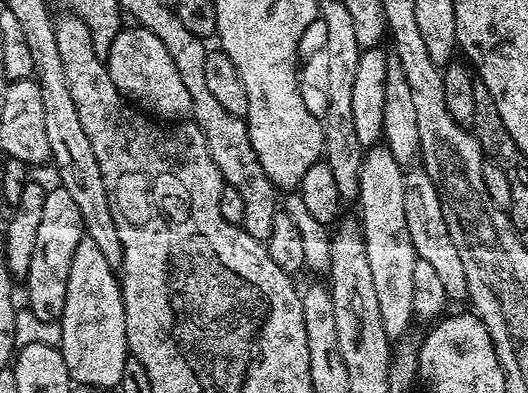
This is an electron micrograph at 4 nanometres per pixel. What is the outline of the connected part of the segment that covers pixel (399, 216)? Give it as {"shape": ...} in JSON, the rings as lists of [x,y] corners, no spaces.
{"shape":[[[375,145],[363,154],[358,178],[357,214],[362,224],[368,265],[372,269],[380,317],[384,321],[384,333],[392,341],[405,340],[410,322],[416,319],[412,305],[412,268],[419,257],[414,251],[412,236],[408,234],[408,221],[404,221],[405,180],[406,171],[384,145]]]}

